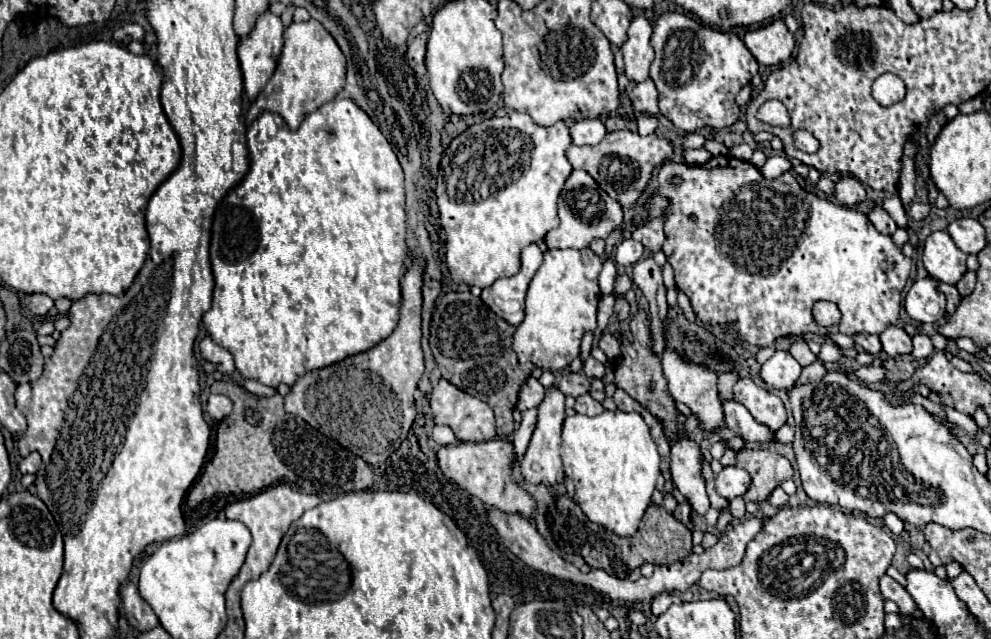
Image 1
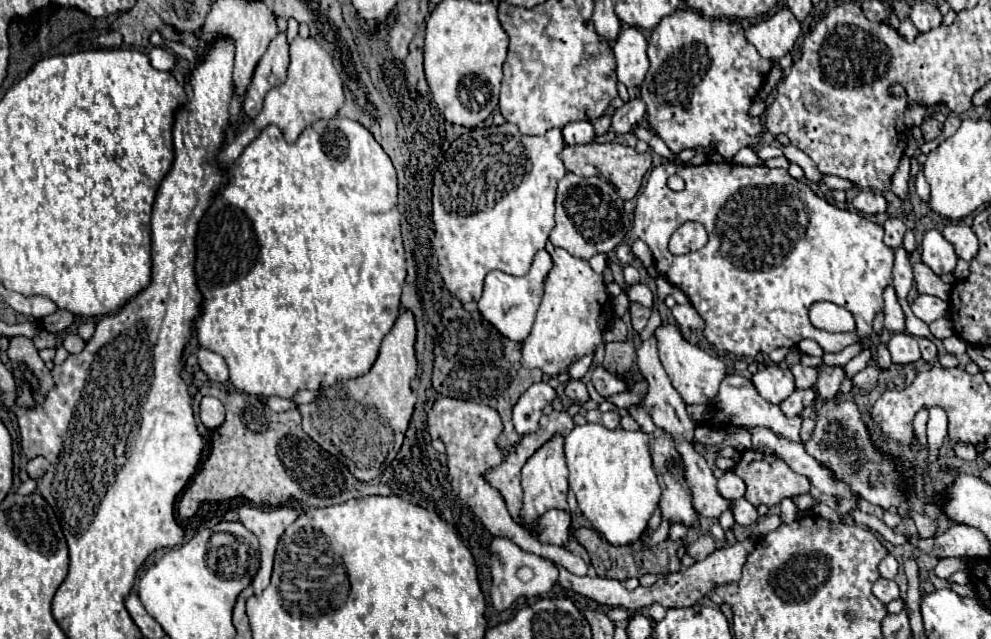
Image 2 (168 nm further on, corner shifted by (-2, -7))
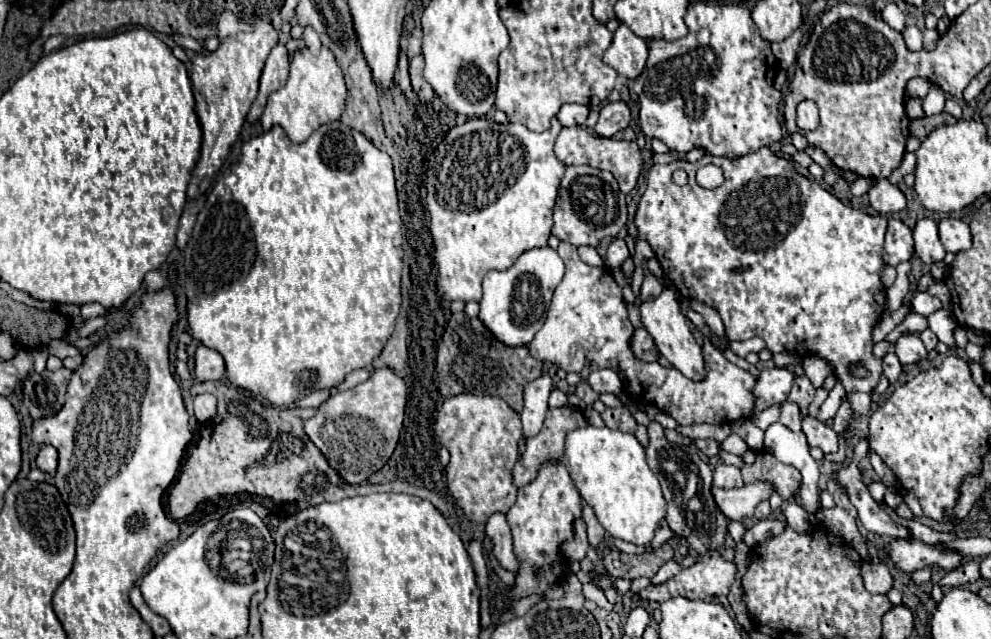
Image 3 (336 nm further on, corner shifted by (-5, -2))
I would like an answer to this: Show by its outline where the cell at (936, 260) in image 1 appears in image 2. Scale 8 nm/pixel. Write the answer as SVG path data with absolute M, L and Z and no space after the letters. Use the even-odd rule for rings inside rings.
M928 231L922 241L922 263L936 275L950 275L956 269L956 251L940 231Z

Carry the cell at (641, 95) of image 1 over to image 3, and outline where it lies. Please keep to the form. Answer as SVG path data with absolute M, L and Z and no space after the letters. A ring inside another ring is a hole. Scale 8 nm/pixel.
M609 102L601 108L599 112L599 120L595 124L595 134L597 136L615 136L617 132L625 130L629 126L629 120L631 120L631 114L629 114L629 108L625 102Z

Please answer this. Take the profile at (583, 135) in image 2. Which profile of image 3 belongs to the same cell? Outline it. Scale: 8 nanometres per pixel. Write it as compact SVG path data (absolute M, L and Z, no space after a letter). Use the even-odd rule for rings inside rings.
M565 104L561 106L557 120L563 126L583 126L587 120L587 114L589 114L589 108L583 104Z

